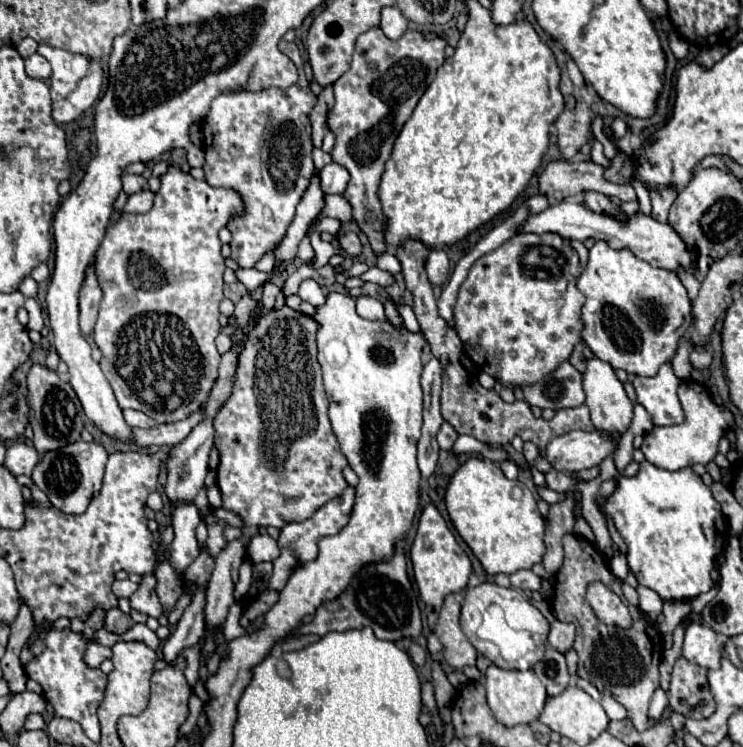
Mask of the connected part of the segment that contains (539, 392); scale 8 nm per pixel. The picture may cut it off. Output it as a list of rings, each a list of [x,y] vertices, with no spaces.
[[[563,362],[555,372],[543,376],[535,386],[525,386],[523,394],[531,406],[551,410],[577,408],[585,402],[581,372],[577,372],[569,362]]]

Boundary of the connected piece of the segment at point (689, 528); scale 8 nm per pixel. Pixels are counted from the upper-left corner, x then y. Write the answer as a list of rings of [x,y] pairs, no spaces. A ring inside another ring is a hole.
[[[645,460],[645,462],[641,462],[641,470],[639,470],[635,476],[631,476],[631,478],[625,478],[625,476],[623,476],[623,478],[619,478],[615,492],[605,500],[605,504],[603,504],[601,508],[603,508],[603,512],[607,514],[607,518],[613,520],[617,532],[619,532],[621,538],[625,540],[625,544],[627,544],[627,548],[629,548],[629,552],[627,552],[629,570],[635,574],[635,578],[637,578],[637,582],[639,582],[641,586],[647,586],[647,588],[655,590],[663,600],[693,600],[693,598],[697,598],[699,594],[707,592],[707,590],[713,586],[713,580],[711,580],[713,556],[717,556],[717,554],[723,550],[723,546],[725,546],[727,522],[725,522],[725,518],[723,518],[723,512],[721,512],[719,502],[711,496],[709,486],[703,484],[701,476],[697,476],[697,474],[691,470],[691,466],[681,468],[681,470],[675,470],[675,472],[669,472],[669,470],[663,470],[663,468],[659,468],[659,466],[655,466],[655,464],[651,464],[651,462]]]

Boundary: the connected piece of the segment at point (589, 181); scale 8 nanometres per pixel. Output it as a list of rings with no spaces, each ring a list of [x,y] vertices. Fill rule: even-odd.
[[[553,160],[539,174],[539,192],[555,202],[561,202],[567,196],[577,196],[587,190],[615,196],[621,202],[637,200],[633,186],[615,186],[611,182],[605,182],[603,166],[595,162]]]

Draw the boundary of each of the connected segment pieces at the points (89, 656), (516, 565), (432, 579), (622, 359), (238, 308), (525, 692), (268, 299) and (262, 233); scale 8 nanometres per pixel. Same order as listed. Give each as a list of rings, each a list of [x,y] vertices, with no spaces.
[[[89,642],[87,650],[85,650],[85,654],[83,654],[83,660],[85,660],[85,664],[87,664],[89,668],[99,668],[99,664],[101,664],[107,656],[111,656],[111,648],[105,648],[105,646],[97,644],[97,642]]]
[[[471,456],[453,474],[445,492],[445,506],[455,530],[487,574],[513,574],[541,562],[545,554],[545,522],[537,510],[537,502],[533,508],[531,490],[519,480],[507,480],[499,464]]]
[[[429,504],[417,526],[417,536],[415,542],[411,546],[411,562],[413,562],[413,572],[415,572],[415,582],[419,586],[419,596],[423,600],[423,604],[433,606],[433,610],[437,612],[443,604],[443,598],[451,592],[461,592],[467,586],[469,574],[471,574],[471,562],[469,556],[465,554],[465,550],[457,544],[455,536],[451,534],[451,530],[447,528],[443,516],[437,512],[437,508],[433,504]]]
[[[595,242],[577,288],[585,294],[583,340],[591,352],[627,374],[655,376],[659,366],[669,362],[691,320],[691,302],[675,272],[653,268],[631,250],[613,250]]]
[[[243,296],[237,304],[235,304],[235,318],[237,318],[237,326],[245,326],[247,324],[247,318],[251,316],[251,312],[255,310],[255,302],[251,300],[251,296]]]
[[[491,664],[487,668],[485,676],[487,676],[487,682],[485,682],[487,702],[489,702],[489,708],[495,714],[497,722],[501,722],[505,726],[517,726],[517,724],[531,724],[541,716],[547,694],[545,694],[543,684],[539,682],[539,678],[535,678],[533,670],[525,670],[525,672],[503,670],[503,668]]]
[[[267,282],[265,286],[263,286],[263,306],[265,306],[265,310],[267,312],[271,312],[273,310],[273,304],[275,304],[275,298],[281,294],[281,290],[273,284],[273,282]]]
[[[279,42],[279,50],[289,56],[297,70],[299,70],[299,80],[295,86],[289,86],[287,90],[281,88],[267,88],[263,92],[225,92],[217,96],[211,104],[211,110],[207,118],[203,120],[203,150],[205,150],[205,180],[211,186],[229,186],[237,190],[243,196],[243,202],[247,206],[245,216],[233,218],[227,228],[233,234],[231,240],[231,258],[241,266],[241,268],[253,268],[269,250],[273,250],[285,236],[287,226],[293,220],[295,208],[309,186],[309,180],[313,176],[313,158],[311,158],[311,124],[309,124],[309,112],[317,102],[317,96],[311,92],[309,82],[303,72],[303,60],[299,54],[299,48],[295,42]]]

